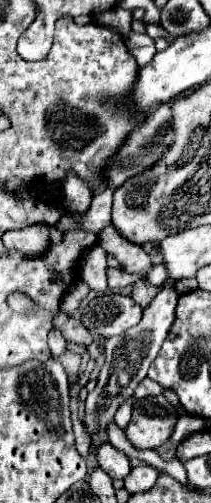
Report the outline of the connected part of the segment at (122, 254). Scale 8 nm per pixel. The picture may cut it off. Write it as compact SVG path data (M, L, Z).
M112 226L104 228L99 235L99 243L104 246L108 254L112 254L120 262L122 270L126 272L138 272L142 276L148 274L152 268L150 256L142 250L142 246L128 242L126 238L118 236Z

